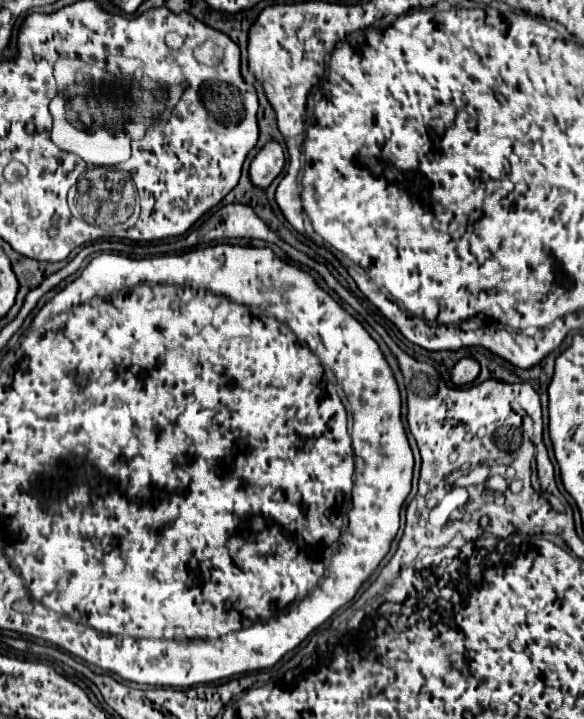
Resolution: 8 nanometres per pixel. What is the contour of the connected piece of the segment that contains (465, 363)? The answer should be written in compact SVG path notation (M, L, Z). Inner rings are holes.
M462 358L452 368L452 382L458 386L470 384L478 374L480 374L480 362L476 358Z

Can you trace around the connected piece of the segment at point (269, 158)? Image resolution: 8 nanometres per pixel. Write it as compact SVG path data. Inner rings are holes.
M270 140L252 160L250 164L250 180L260 186L260 188L268 188L272 184L272 180L282 172L284 168L284 150L276 140Z

